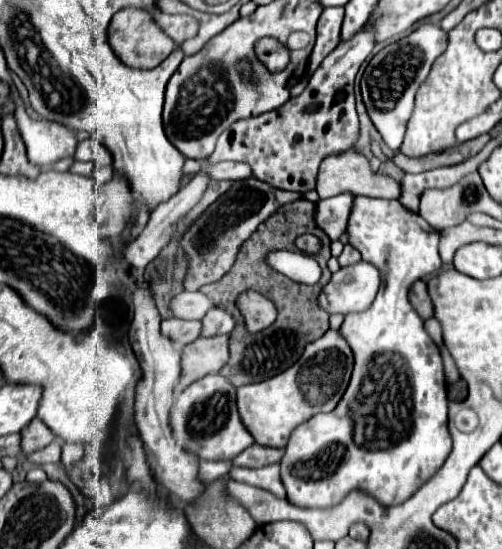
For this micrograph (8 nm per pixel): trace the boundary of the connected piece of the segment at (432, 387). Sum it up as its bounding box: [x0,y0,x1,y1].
[280,197,452,507]

